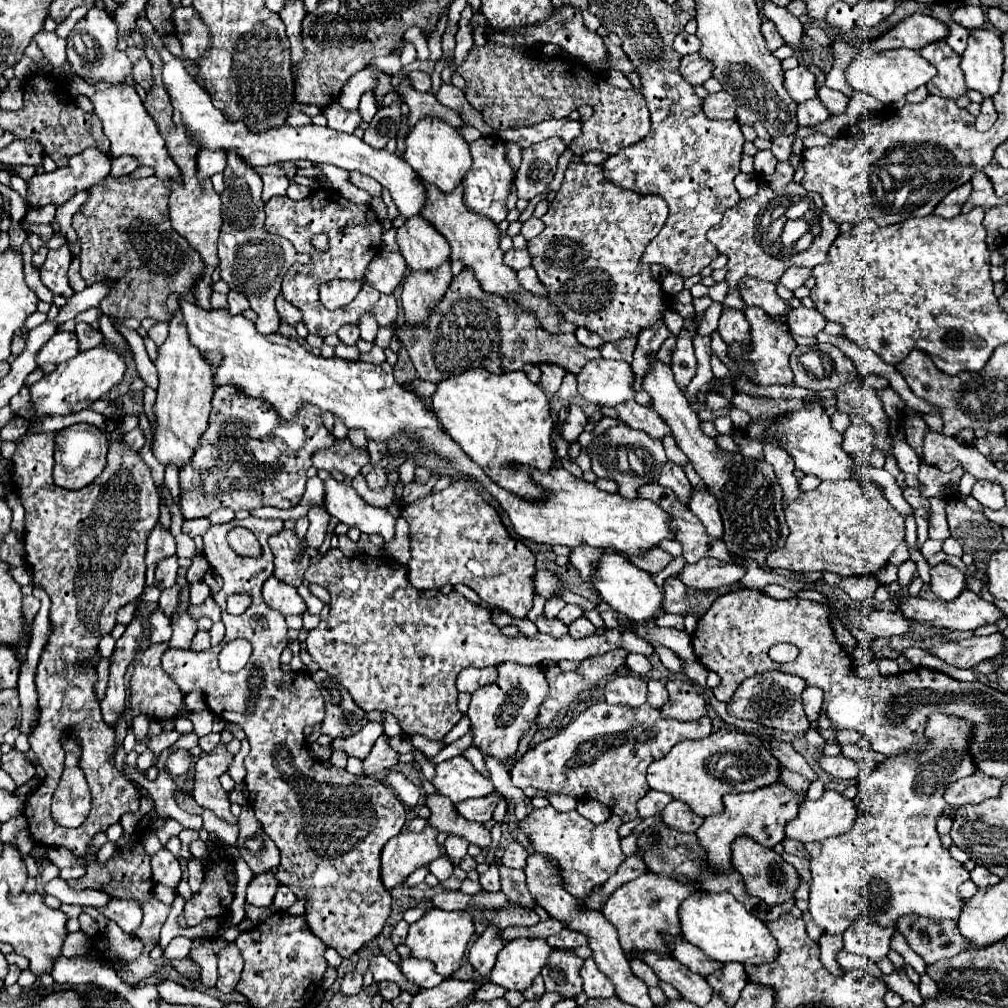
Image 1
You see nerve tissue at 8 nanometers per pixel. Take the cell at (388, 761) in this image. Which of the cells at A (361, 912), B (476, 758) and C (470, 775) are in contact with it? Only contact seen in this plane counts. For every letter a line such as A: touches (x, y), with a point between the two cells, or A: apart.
A: touches (369, 775)
B: apart
C: apart

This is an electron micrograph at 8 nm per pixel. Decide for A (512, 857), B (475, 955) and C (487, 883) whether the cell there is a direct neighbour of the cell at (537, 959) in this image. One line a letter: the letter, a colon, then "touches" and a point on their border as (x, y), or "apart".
A: apart
B: touches (496, 958)
C: apart

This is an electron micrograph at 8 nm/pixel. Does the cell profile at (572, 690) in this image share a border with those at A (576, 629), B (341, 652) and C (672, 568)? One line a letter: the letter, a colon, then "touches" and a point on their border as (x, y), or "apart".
A: apart
B: touches (606, 653)
C: apart

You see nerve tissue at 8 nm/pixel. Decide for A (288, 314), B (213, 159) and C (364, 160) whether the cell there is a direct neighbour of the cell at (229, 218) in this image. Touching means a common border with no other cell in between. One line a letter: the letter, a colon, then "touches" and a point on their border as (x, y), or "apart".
A: touches (276, 309)
B: touches (226, 161)
C: touches (241, 158)

